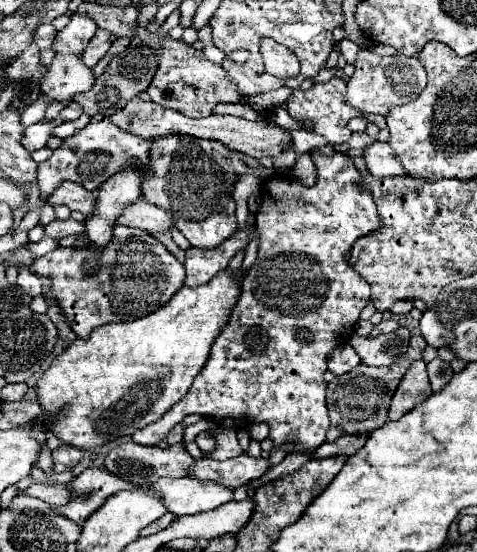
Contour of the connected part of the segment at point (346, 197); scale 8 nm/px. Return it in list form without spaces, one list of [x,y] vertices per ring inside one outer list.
[[[312,149],[312,161],[316,163],[318,175],[316,185],[310,189],[302,187],[300,181],[286,173],[276,173],[272,181],[262,185],[262,205],[256,213],[260,233],[258,259],[244,275],[242,295],[230,315],[230,325],[220,333],[218,341],[214,341],[212,353],[186,397],[168,409],[158,421],[138,429],[132,435],[132,441],[140,445],[158,445],[166,439],[168,431],[190,413],[202,415],[218,427],[230,427],[236,431],[244,431],[254,423],[266,423],[270,427],[274,449],[286,447],[288,453],[306,453],[326,441],[326,431],[330,427],[326,407],[328,383],[324,381],[326,359],[332,349],[350,341],[360,311],[370,301],[370,285],[354,271],[348,255],[358,237],[380,227],[380,217],[372,193],[360,187],[360,173],[346,155],[336,153],[324,157],[318,149]]]

